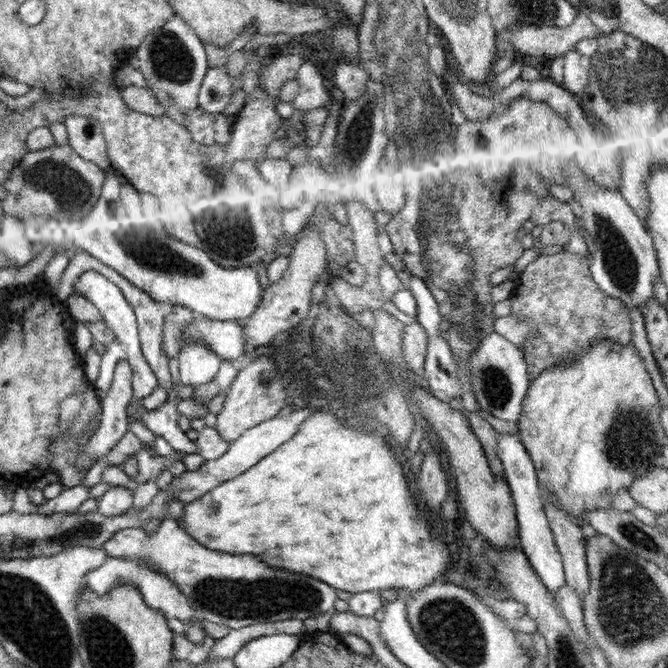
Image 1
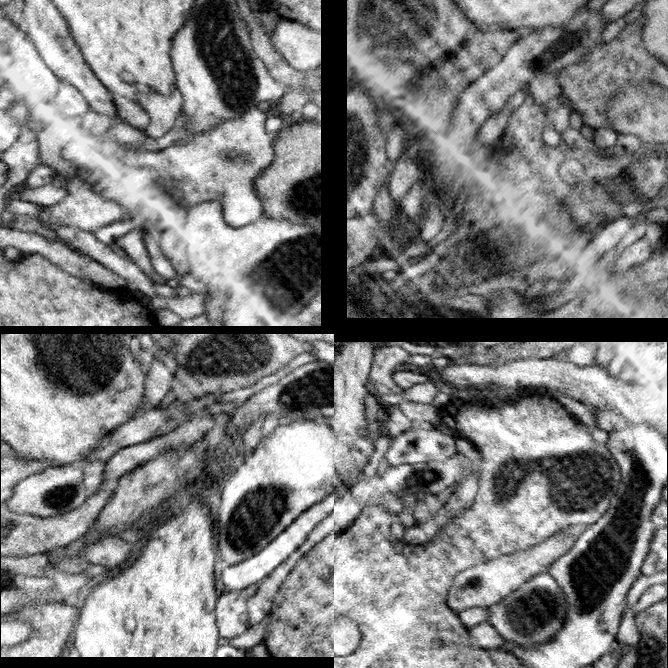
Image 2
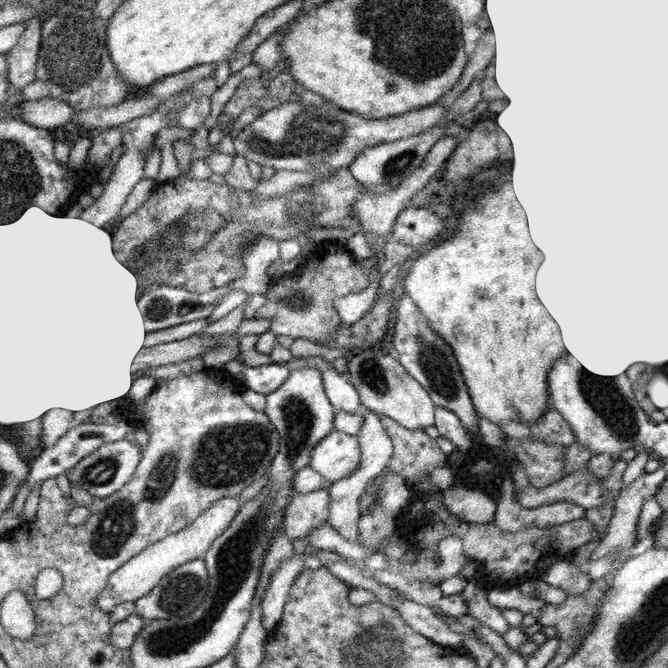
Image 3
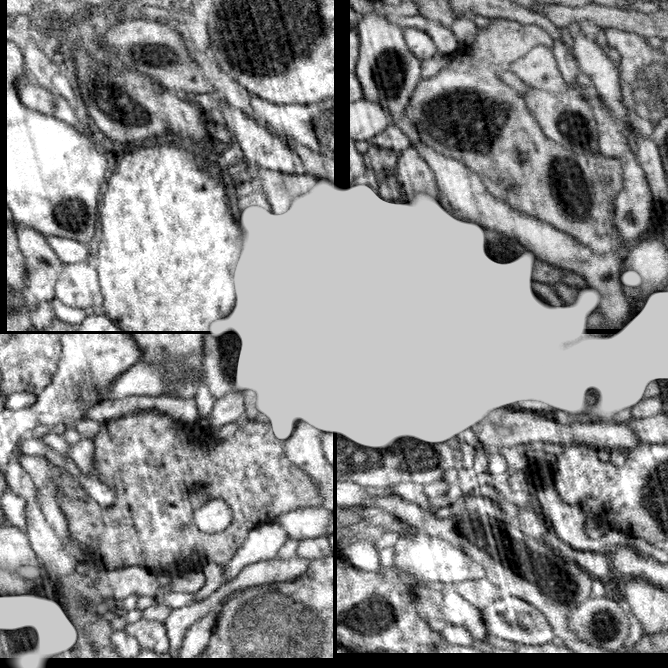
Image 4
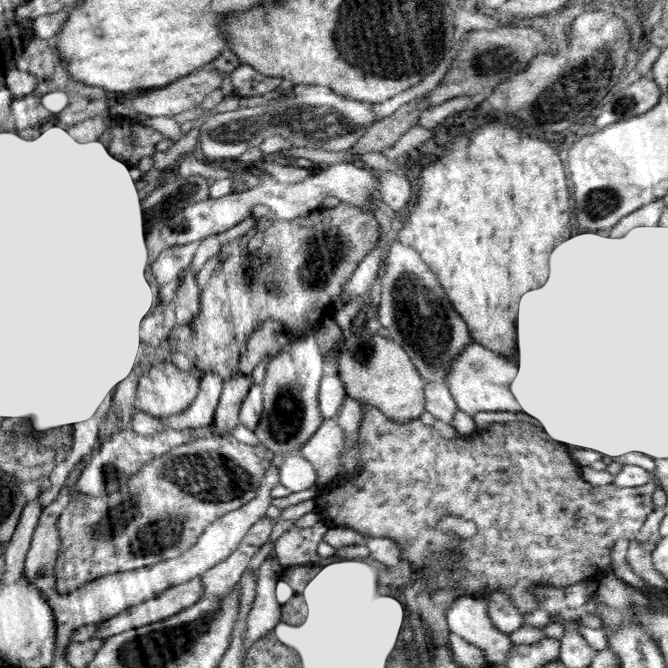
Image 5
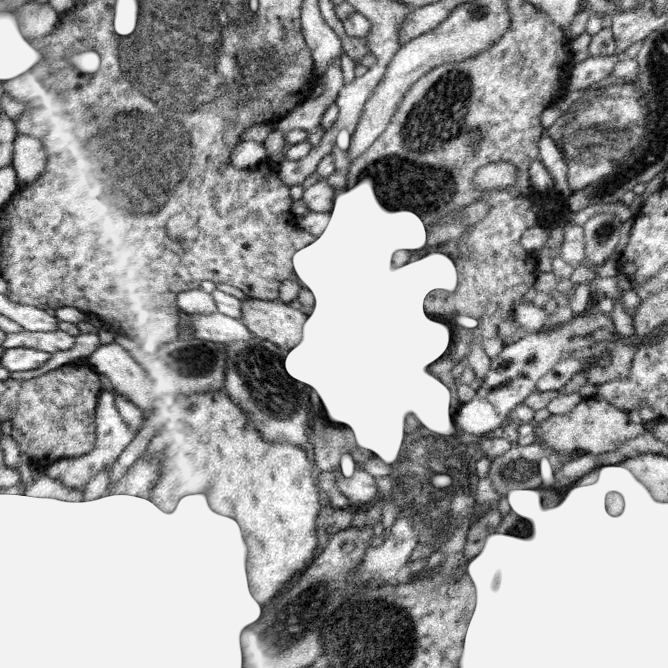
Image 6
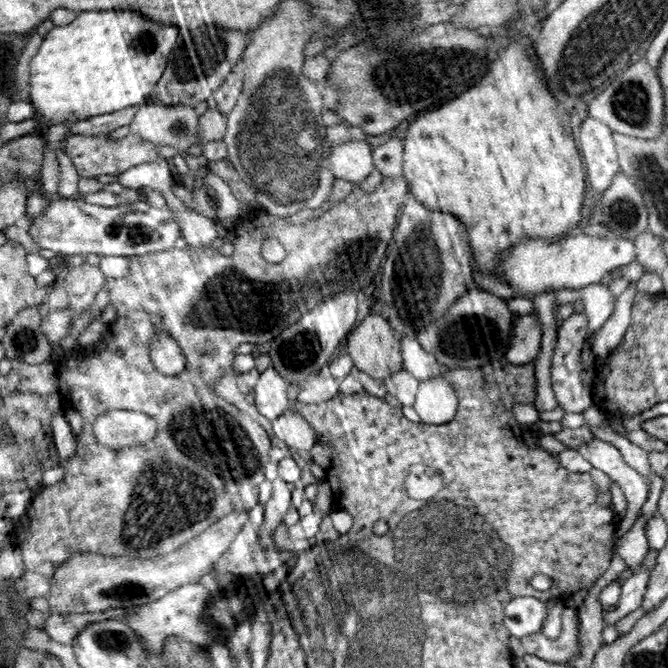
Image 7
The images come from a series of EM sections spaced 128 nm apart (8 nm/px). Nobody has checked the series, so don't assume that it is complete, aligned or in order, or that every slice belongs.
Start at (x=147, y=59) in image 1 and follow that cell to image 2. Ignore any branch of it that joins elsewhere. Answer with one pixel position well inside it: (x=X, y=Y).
(x=399, y=487)

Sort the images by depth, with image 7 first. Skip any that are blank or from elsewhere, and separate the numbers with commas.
7, 6, 5, 4, 3, 2, 1

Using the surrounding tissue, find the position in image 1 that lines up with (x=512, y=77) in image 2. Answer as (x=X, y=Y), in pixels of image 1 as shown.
(x=582, y=188)

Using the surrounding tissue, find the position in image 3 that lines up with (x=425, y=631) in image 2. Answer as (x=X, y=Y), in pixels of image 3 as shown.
(x=91, y=627)

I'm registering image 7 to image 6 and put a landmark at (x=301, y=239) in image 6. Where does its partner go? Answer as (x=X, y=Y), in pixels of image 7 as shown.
(x=318, y=437)

